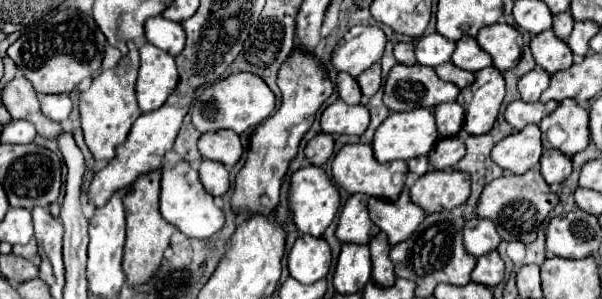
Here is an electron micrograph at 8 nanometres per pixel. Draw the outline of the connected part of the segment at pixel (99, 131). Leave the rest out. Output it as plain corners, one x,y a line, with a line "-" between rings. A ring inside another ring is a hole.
129,42
129,54
119,60
119,64
111,70
101,72
93,84
81,92
79,108
81,108
81,128
85,134
85,142
97,162
109,162
115,158
115,148
127,140
127,134
133,122
141,116
135,98
135,80
139,72
139,50
135,42

